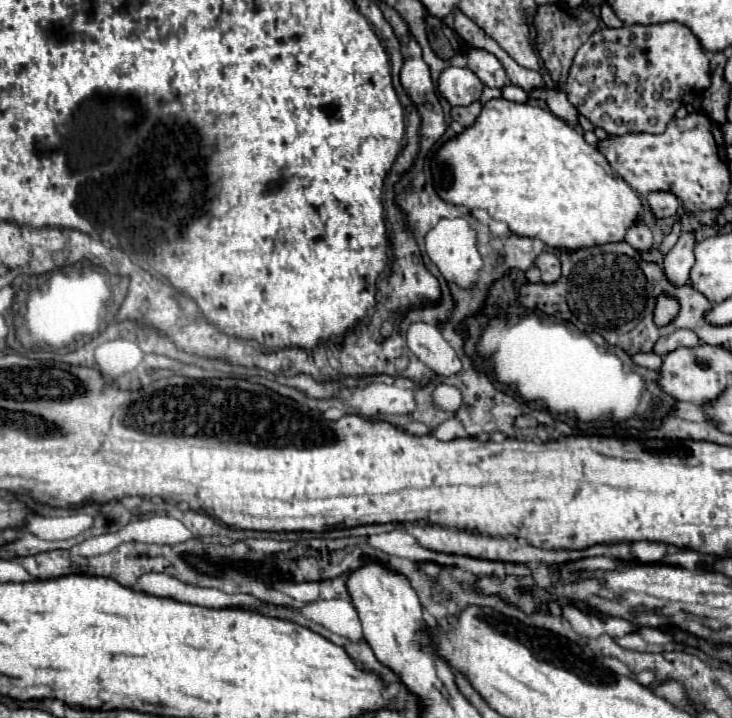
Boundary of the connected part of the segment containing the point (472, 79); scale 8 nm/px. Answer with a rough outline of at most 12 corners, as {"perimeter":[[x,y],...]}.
{"perimeter":[[446,67],[438,91],[450,105],[470,105],[482,81],[464,67]]}

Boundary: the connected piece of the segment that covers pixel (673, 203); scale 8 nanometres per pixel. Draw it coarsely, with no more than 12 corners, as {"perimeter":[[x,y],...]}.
{"perimeter":[[672,193],[646,197],[654,219],[672,217],[680,201]]}

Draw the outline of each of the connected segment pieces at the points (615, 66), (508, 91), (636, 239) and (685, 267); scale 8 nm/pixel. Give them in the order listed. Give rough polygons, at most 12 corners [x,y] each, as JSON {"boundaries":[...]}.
{"boundaries":[[[682,23],[600,29],[568,101],[610,135],[662,133],[710,87]],[[504,85],[502,97],[526,103],[530,93],[518,85]],[[642,219],[628,227],[624,241],[638,251],[652,247],[652,231]],[[694,233],[680,235],[664,257],[672,285],[686,285],[694,265]]]}

